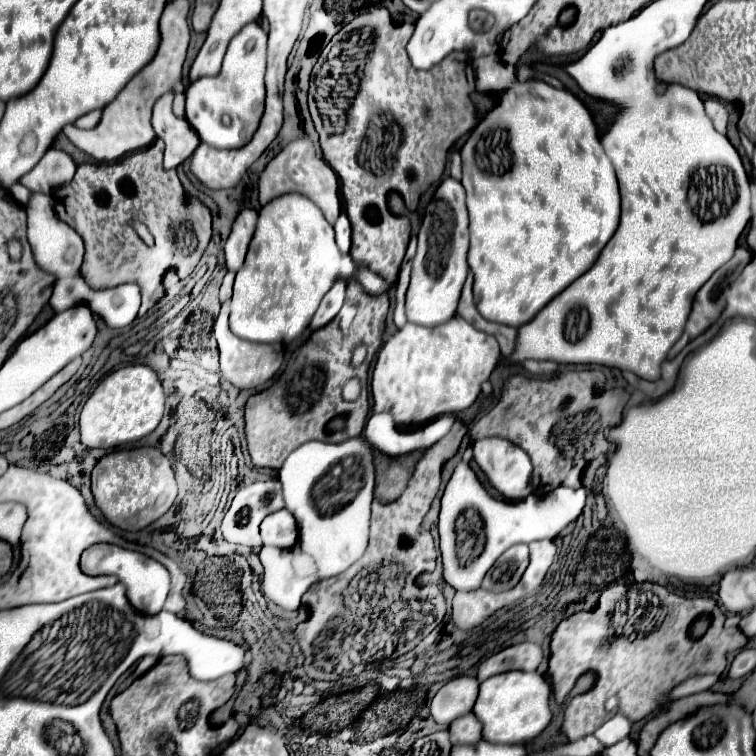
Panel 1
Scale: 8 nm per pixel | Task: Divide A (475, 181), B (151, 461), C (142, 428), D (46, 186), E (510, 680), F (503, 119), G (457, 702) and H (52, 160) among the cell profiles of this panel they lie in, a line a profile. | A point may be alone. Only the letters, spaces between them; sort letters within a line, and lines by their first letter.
A F
B
C
D H
E
G

